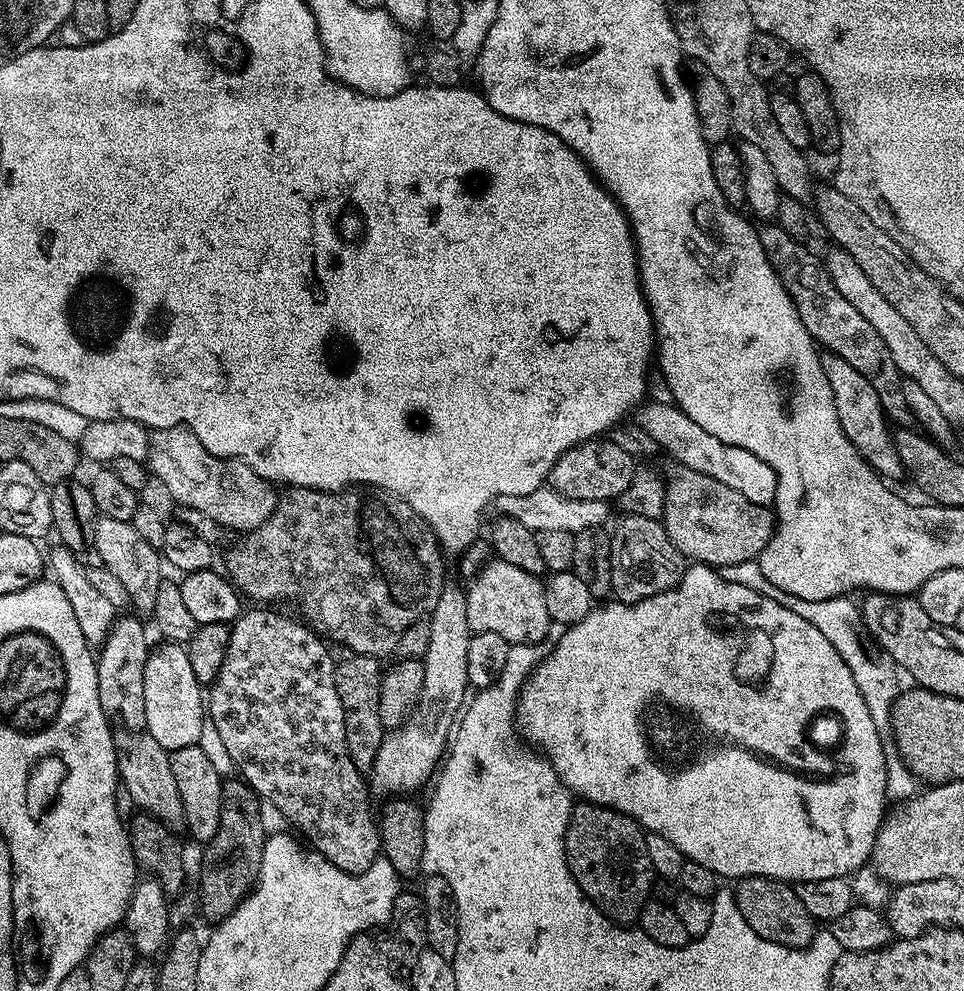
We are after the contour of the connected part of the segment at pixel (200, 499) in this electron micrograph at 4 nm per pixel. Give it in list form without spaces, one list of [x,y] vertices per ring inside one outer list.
[[[186,426],[155,429],[150,436],[147,463],[151,475],[164,483],[180,506],[214,518],[221,529],[234,528],[238,534],[252,532],[276,509],[278,492],[271,480],[263,480],[241,460],[221,460],[210,454]]]

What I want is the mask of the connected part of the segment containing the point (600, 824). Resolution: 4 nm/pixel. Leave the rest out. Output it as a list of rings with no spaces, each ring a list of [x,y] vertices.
[[[576,802],[566,826],[564,853],[572,871],[574,882],[586,894],[589,902],[608,919],[621,926],[632,926],[640,919],[640,912],[652,895],[654,873],[650,866],[650,854],[646,854],[644,829],[637,820],[622,814],[617,808],[607,808],[601,804]]]

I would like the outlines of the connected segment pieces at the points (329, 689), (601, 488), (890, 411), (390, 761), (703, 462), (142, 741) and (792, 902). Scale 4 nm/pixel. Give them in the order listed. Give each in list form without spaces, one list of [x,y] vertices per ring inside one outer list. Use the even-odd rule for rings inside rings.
[[[252,606],[252,609],[241,611],[240,615],[232,621],[230,627],[230,642],[226,646],[226,658],[222,658],[222,666],[218,670],[218,678],[210,685],[210,691],[206,696],[206,716],[207,719],[218,726],[218,738],[222,738],[222,746],[226,746],[227,752],[234,765],[235,771],[242,777],[244,783],[252,787],[253,792],[260,797],[261,801],[278,806],[282,814],[288,820],[289,825],[301,837],[305,836],[307,843],[315,851],[320,852],[338,870],[348,872],[352,876],[362,874],[370,870],[370,866],[381,855],[380,850],[380,829],[377,817],[374,815],[374,804],[368,801],[370,788],[366,783],[365,773],[359,772],[350,758],[350,750],[346,746],[346,722],[345,712],[342,710],[342,702],[338,698],[336,689],[336,664],[332,656],[328,653],[329,645],[311,627],[302,623],[299,619],[291,620],[288,616],[283,616],[280,612],[271,612],[268,606]]]
[[[612,438],[587,440],[566,450],[562,458],[554,462],[547,483],[566,498],[615,501],[630,485],[634,460],[622,445],[608,439]]]
[[[768,222],[759,229],[762,250],[766,250],[766,258],[770,266],[778,274],[786,294],[794,302],[798,310],[798,318],[802,318],[802,326],[811,334],[813,340],[824,352],[838,354],[838,358],[850,362],[874,390],[878,390],[878,398],[882,402],[884,415],[888,417],[893,425],[901,429],[911,429],[916,424],[914,414],[910,410],[910,405],[906,403],[906,394],[902,394],[902,382],[898,366],[894,366],[894,358],[882,342],[882,334],[838,294],[838,286],[830,278],[830,274],[824,269],[823,263],[815,256],[810,249],[801,241],[792,240],[786,230],[782,230],[775,222]]]
[[[452,586],[445,587],[430,614],[428,625],[430,646],[426,648],[426,654],[422,658],[424,681],[420,699],[416,701],[416,707],[409,712],[407,720],[399,728],[385,735],[372,762],[370,788],[373,793],[381,792],[381,797],[384,798],[392,798],[397,794],[412,794],[415,788],[422,787],[424,783],[427,785],[433,779],[449,747],[458,713],[465,707],[466,697],[470,692],[466,654],[473,632],[466,622],[465,593]]]
[[[675,403],[648,404],[639,409],[640,428],[661,448],[672,455],[671,459],[682,466],[690,466],[690,470],[698,470],[698,474],[710,474],[712,478],[723,482],[729,488],[737,490],[752,504],[771,505],[776,498],[777,475],[766,462],[762,462],[756,454],[741,446],[730,446],[721,439],[714,438],[694,422]]]
[[[116,730],[112,733],[116,747],[116,771],[119,783],[130,790],[130,798],[137,809],[149,816],[157,816],[169,826],[176,826],[184,819],[178,786],[170,771],[170,752],[164,749],[145,730]]]
[[[745,876],[735,885],[733,896],[742,918],[759,937],[780,940],[788,948],[807,948],[812,943],[816,922],[798,898],[795,887],[787,881],[765,876]]]

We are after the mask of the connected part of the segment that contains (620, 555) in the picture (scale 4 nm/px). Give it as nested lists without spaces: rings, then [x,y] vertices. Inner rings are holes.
[[[623,515],[611,533],[612,590],[617,601],[636,604],[675,588],[686,571],[686,561],[670,541],[663,523],[652,517]]]

